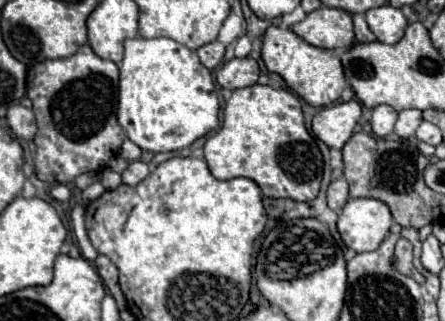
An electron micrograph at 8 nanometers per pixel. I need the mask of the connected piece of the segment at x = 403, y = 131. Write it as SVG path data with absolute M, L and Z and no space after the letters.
M402 110L398 114L398 120L396 120L396 126L394 126L394 132L400 136L400 138L410 138L414 136L416 128L420 126L422 122L422 112L420 110Z

